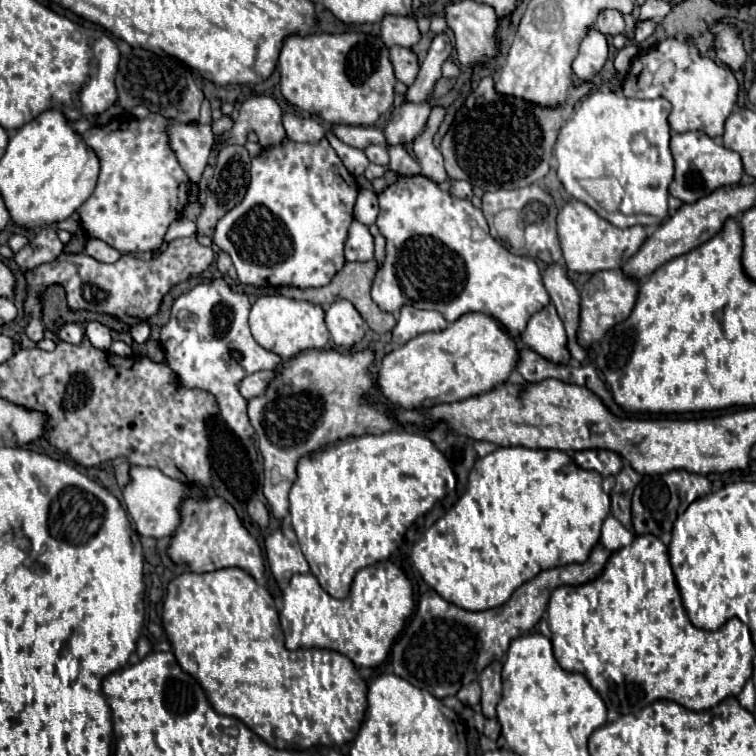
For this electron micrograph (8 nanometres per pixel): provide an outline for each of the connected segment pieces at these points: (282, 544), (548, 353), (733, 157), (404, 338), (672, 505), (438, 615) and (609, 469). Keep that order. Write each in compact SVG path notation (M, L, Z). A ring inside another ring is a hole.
M272 533L266 539L266 557L272 569L272 575L280 585L286 585L292 575L308 573L308 561L304 559L294 533Z
M548 305L530 317L528 327L522 333L522 343L554 365L568 365L572 359L568 337L554 305Z
M686 131L686 133L674 135L670 139L670 149L672 149L672 157L676 159L676 179L672 179L670 195L682 199L684 203L694 203L720 187L736 185L744 173L742 159L736 151L730 151L724 145L718 145L716 141L712 141L708 135L700 131Z
M404 305L400 309L396 327L392 329L392 341L396 345L404 345L416 335L428 333L428 331L444 331L446 327L448 323L438 311L422 311L412 305Z
M670 471L664 475L644 475L632 497L632 527L638 535L664 535L672 531L674 521L686 507L712 491L708 477L690 471Z
M596 545L586 563L570 563L564 567L540 571L534 579L520 585L504 605L486 611L466 611L442 599L436 591L426 591L420 597L414 619L392 649L394 673L412 685L418 685L420 689L430 689L430 693L434 693L438 699L456 695L460 687L478 679L482 669L490 665L494 657L502 659L512 639L522 637L532 627L536 627L542 613L546 611L550 593L558 585L580 585L592 581L598 577L598 573L602 573L608 557L610 551L606 551L602 545Z
M590 449L590 451L578 451L574 455L574 461L582 469L594 469L602 477L618 475L622 471L622 457L608 449Z

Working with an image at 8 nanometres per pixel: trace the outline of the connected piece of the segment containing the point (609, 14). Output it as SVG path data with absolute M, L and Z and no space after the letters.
M608 9L608 11L600 13L596 29L604 35L620 35L620 33L624 33L624 19L618 11Z

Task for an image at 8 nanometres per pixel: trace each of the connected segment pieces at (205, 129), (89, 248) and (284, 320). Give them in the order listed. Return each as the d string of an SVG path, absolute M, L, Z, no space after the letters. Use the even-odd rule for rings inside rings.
M170 123L166 127L166 135L168 135L168 145L176 153L180 167L186 171L190 181L198 183L208 163L210 149L214 145L212 123L207 125Z
M94 237L88 239L84 253L94 257L94 259L98 259L98 261L102 261L102 263L114 263L120 257L120 253L114 247L110 247L108 243L104 243L100 239L94 239Z
M262 295L250 311L250 329L254 339L268 351L292 359L306 349L324 349L330 333L324 325L324 309L310 301L298 301L284 295Z

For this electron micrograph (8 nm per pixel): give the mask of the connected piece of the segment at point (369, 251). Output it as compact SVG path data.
M352 221L350 233L346 239L344 255L348 261L372 261L374 259L374 237L368 227L360 221Z

